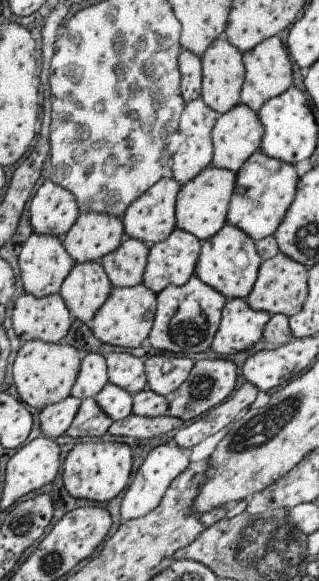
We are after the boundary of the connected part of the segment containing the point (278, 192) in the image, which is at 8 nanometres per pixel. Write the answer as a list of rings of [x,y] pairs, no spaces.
[[[259,148],[235,175],[236,186],[227,212],[228,224],[243,230],[253,241],[273,235],[294,200],[298,181],[293,164],[266,156]]]

